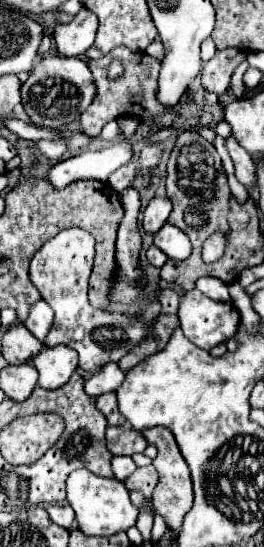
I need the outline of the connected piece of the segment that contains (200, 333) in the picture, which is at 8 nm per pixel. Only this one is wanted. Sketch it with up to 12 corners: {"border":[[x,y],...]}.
{"border":[[199,290],[179,306],[183,334],[203,350],[233,338],[239,314]]}

